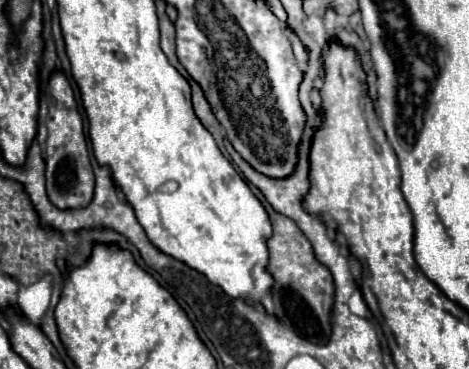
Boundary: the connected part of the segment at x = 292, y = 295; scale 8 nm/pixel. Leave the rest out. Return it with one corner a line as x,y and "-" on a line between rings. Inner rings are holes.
254,189
254,195
266,207
266,211
272,219
272,227
274,227
274,235
268,241
268,251
270,251
268,271
276,279
274,289
272,289
272,301
274,301
278,319
284,323
286,329
294,331
296,335
300,335
312,343
324,345
324,343
328,343
330,333
332,333
332,305
334,305
332,273
328,271
326,265
322,265
316,259
310,241
296,227
296,223
284,215
278,215
268,205
268,201
264,199
264,195
258,189

